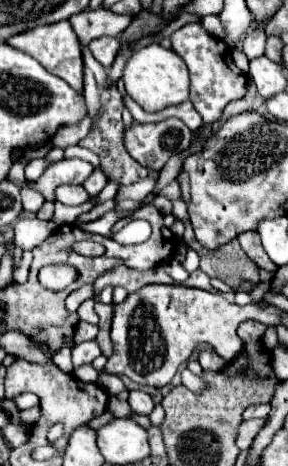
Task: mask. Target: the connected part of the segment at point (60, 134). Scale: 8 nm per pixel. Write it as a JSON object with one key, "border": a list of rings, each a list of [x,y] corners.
{"border":[[[87,114],[81,122],[77,124],[71,124],[71,126],[61,126],[57,130],[57,134],[53,136],[53,146],[61,146],[61,148],[67,148],[67,146],[73,146],[77,144],[89,130],[91,130],[91,116]]]}

